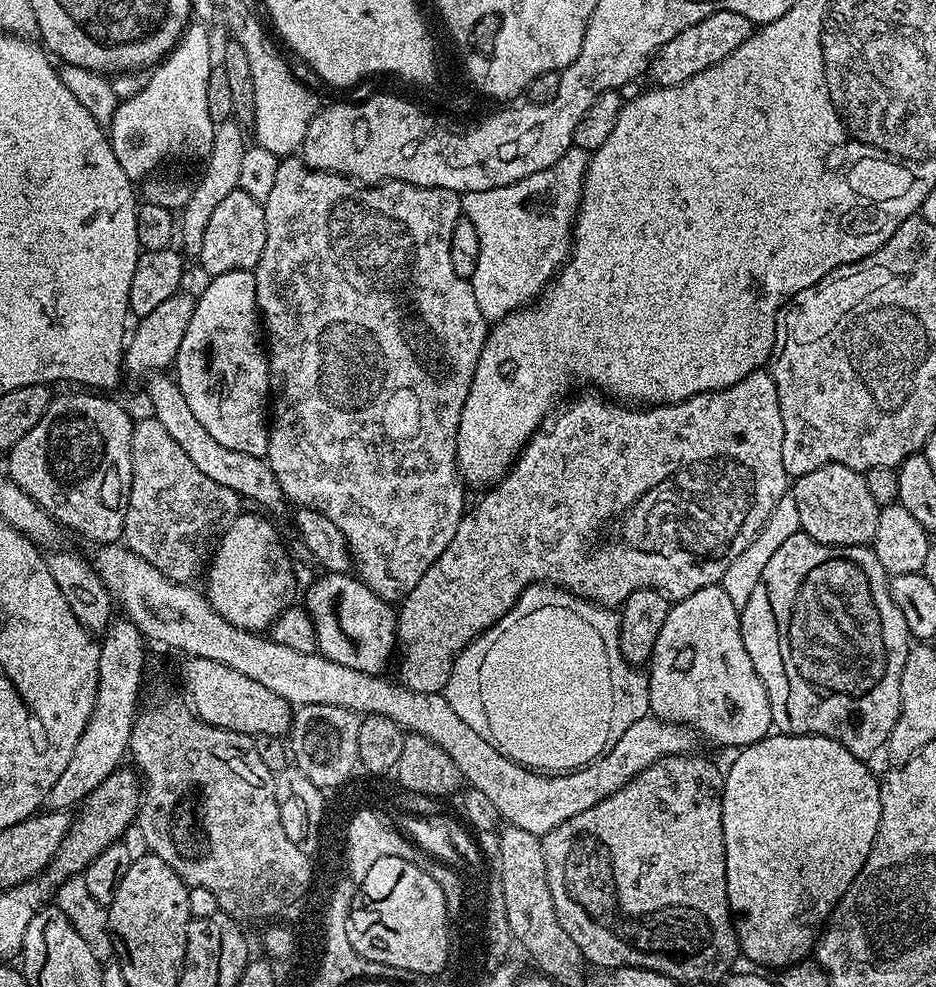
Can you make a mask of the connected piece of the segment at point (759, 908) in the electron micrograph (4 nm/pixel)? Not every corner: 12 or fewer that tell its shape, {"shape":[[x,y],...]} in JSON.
{"shape":[[825,736],[724,772],[740,951],[809,959],[866,862],[880,780]]}

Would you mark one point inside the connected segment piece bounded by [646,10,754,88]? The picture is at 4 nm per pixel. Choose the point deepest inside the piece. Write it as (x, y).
(703, 45)

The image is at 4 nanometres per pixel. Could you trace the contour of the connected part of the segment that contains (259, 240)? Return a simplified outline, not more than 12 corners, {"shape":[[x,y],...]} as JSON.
{"shape":[[238,190],[214,210],[198,263],[209,277],[255,269],[263,203]]}

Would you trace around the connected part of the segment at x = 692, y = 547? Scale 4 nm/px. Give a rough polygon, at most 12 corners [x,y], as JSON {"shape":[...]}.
{"shape":[[771,371],[545,419],[399,601],[398,680],[532,584],[720,584],[789,491]]}

